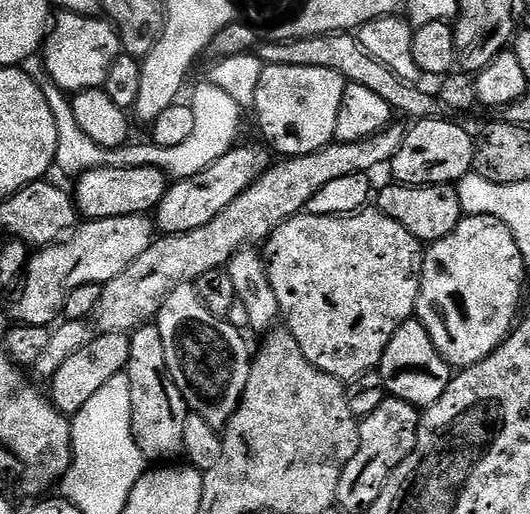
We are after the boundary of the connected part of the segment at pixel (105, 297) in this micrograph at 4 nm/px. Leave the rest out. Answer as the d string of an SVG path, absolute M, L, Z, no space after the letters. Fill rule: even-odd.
M394 121L364 141L335 141L316 153L283 158L278 161L282 163L275 162L247 191L240 193L240 197L236 197L236 201L232 201L224 213L212 217L208 225L200 225L200 229L192 229L188 233L155 238L154 244L144 249L144 253L140 253L140 257L136 257L136 261L132 261L132 265L128 265L120 277L112 277L112 281L102 284L100 301L96 301L88 317L67 319L51 330L48 346L44 348L40 361L33 365L33 374L52 377L56 369L60 369L60 365L72 357L72 353L84 349L84 345L92 345L96 337L104 337L108 333L124 335L151 322L164 305L168 293L185 283L197 284L204 273L225 267L237 251L269 239L279 225L288 222L293 215L303 214L308 201L312 201L312 196L323 185L329 185L340 177L365 175L374 173L377 167L385 168L396 157L396 153L400 153L406 132L405 126L401 127L398 121Z

